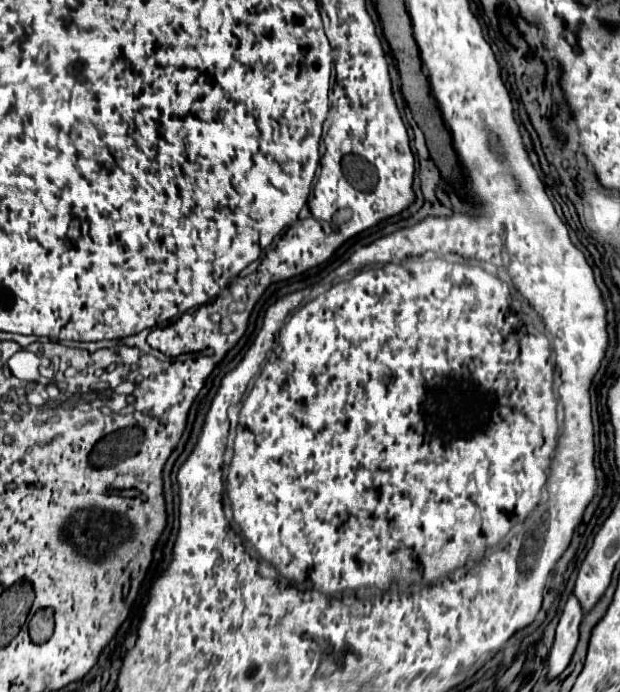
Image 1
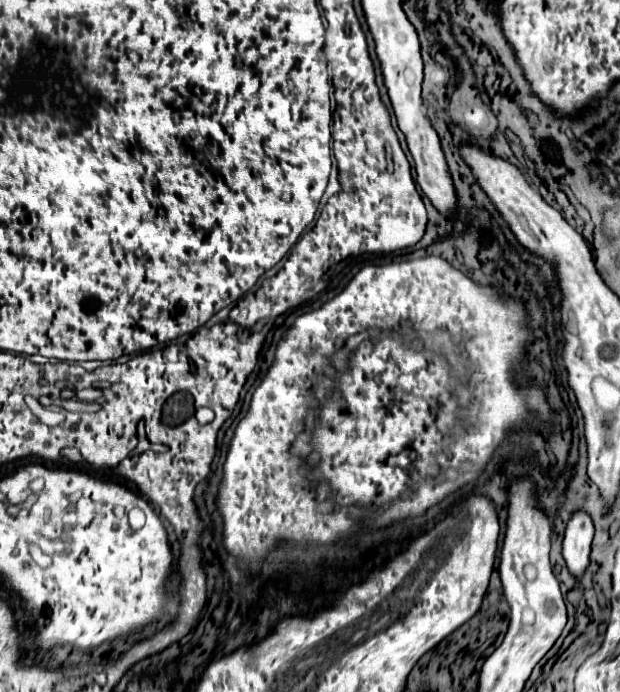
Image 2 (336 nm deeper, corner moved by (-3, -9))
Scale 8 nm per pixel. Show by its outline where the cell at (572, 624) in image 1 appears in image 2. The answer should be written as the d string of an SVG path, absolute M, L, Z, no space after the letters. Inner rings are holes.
M574 511L564 537L564 559L572 575L582 575L590 563L590 543L594 537L594 525L586 511Z

